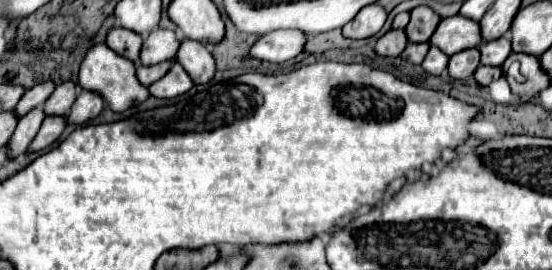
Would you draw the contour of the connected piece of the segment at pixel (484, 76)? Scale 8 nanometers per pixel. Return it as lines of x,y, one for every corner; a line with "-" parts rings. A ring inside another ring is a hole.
481,65
477,71
475,71
475,79
479,85
489,85
493,79
499,79
503,73
501,73
501,67
485,67

